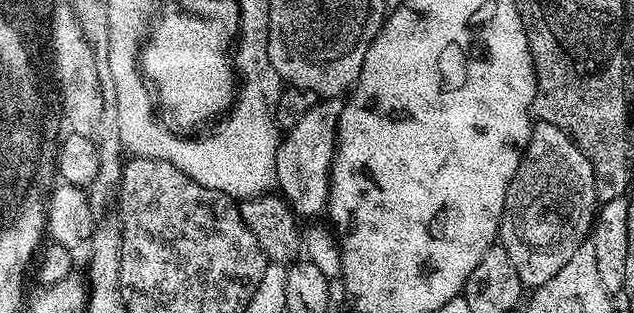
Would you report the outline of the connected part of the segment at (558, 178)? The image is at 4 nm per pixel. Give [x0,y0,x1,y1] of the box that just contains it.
[497,121,596,288]

